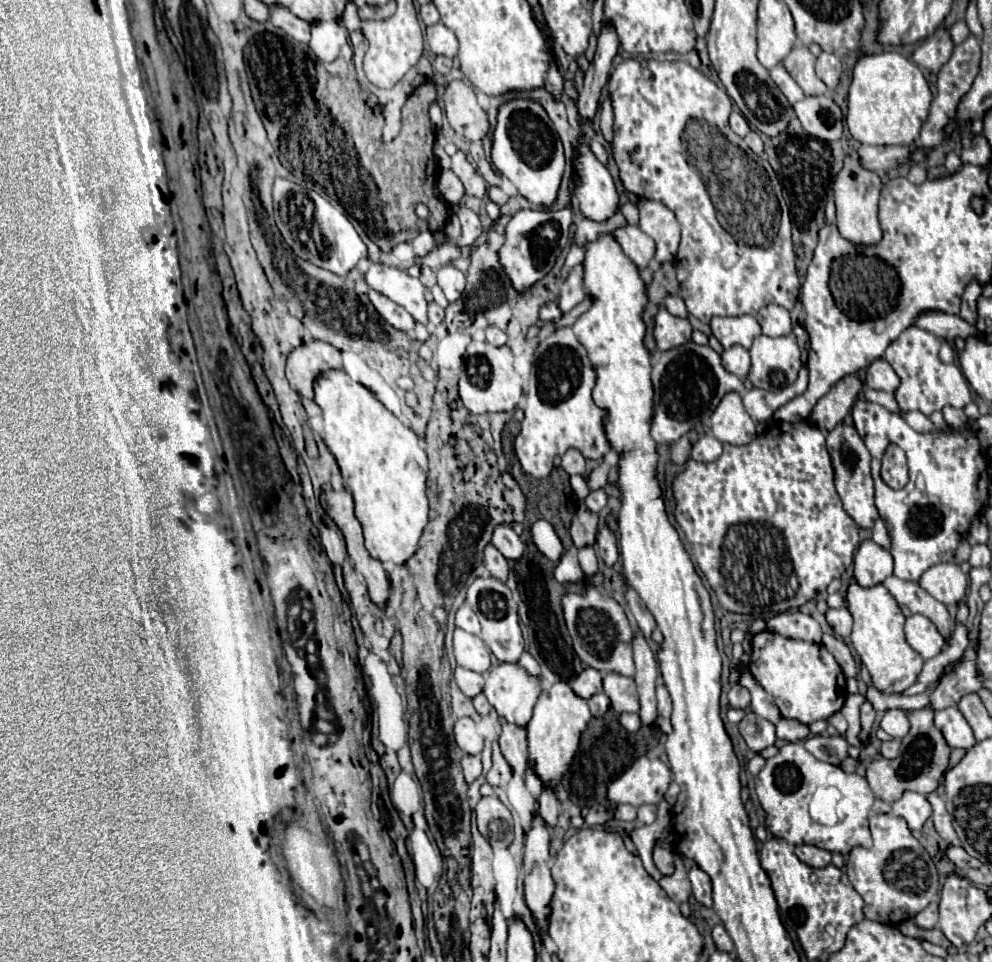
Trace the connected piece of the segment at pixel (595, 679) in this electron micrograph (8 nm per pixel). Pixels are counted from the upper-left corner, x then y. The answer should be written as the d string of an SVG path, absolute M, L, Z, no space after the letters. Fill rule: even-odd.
M586 668L576 680L571 680L570 685L580 698L588 700L594 694L602 692L602 674L596 672L594 668Z

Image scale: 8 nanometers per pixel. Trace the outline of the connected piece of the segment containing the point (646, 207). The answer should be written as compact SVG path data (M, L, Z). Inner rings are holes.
M658 200L640 202L640 230L656 242L656 260L670 262L680 244L680 224L670 208Z

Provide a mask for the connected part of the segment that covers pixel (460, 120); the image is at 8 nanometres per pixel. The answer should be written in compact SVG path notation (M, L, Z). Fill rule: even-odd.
M454 80L446 86L444 94L446 116L452 130L466 140L482 140L488 130L488 116L476 102L474 88L462 80Z

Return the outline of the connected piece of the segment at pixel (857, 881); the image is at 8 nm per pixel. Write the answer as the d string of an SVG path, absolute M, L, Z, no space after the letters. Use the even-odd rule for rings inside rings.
M872 814L870 830L874 838L872 848L854 848L848 854L846 874L864 898L864 918L897 925L922 912L938 894L938 870L930 854L908 830L906 820L892 814Z

